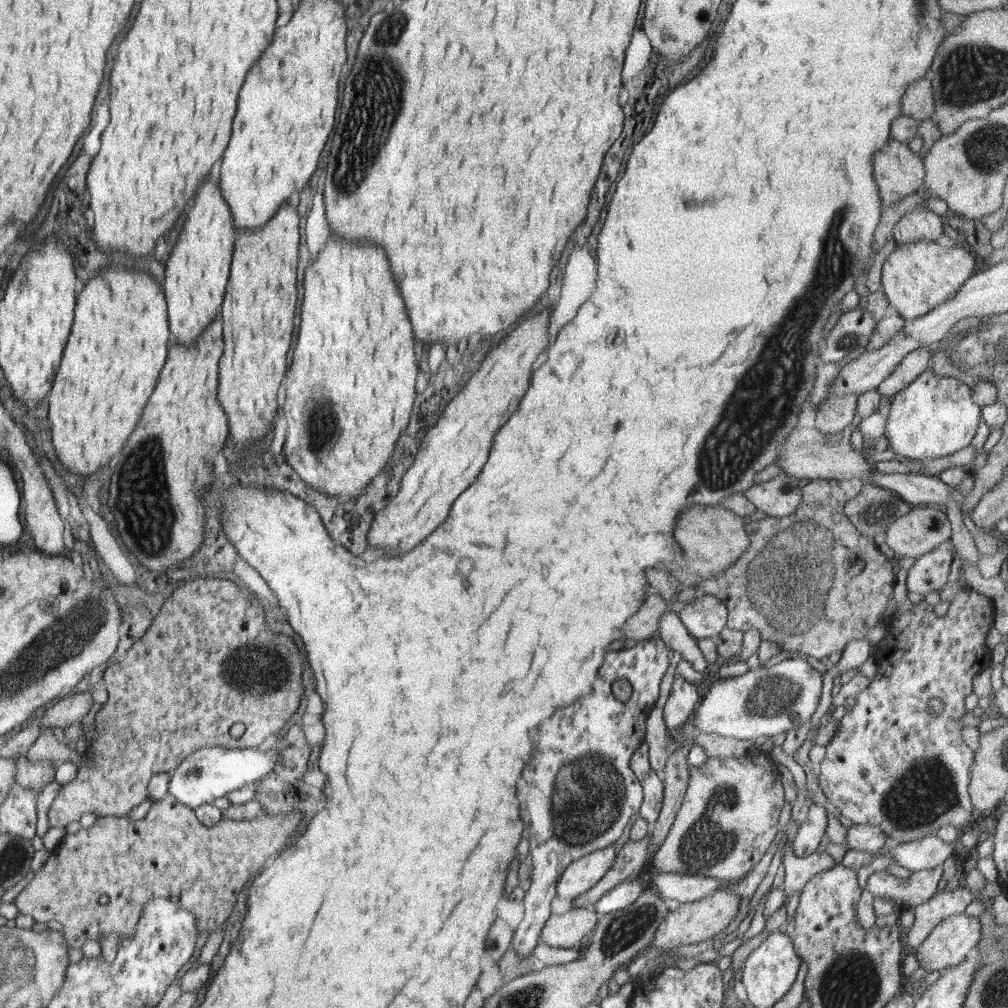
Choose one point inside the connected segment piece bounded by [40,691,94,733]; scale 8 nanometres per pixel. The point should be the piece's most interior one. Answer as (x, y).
(72, 708)

